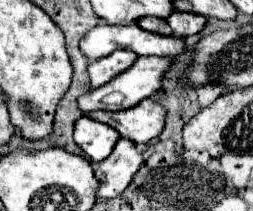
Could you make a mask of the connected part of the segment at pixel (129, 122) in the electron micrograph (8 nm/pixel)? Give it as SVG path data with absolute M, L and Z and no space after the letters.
M145 98L137 106L127 110L119 112L95 110L95 112L85 112L85 116L115 128L123 138L135 144L147 144L149 140L157 138L165 124L165 110L151 98Z

